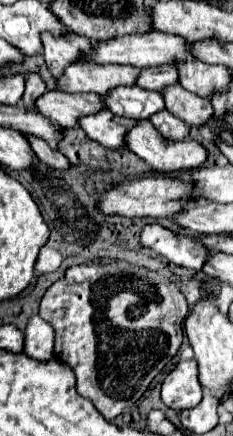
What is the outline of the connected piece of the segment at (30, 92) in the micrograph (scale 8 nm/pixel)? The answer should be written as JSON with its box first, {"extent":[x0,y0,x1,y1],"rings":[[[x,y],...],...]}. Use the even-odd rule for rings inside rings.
{"extent":[23,74,47,110],"rings":[[[29,74],[27,76],[27,80],[25,80],[25,94],[23,94],[23,104],[29,108],[29,110],[35,110],[33,108],[33,102],[35,102],[35,98],[37,96],[41,96],[43,92],[45,92],[47,88],[45,88],[45,82],[43,82],[43,78],[39,76],[39,74]]]}

